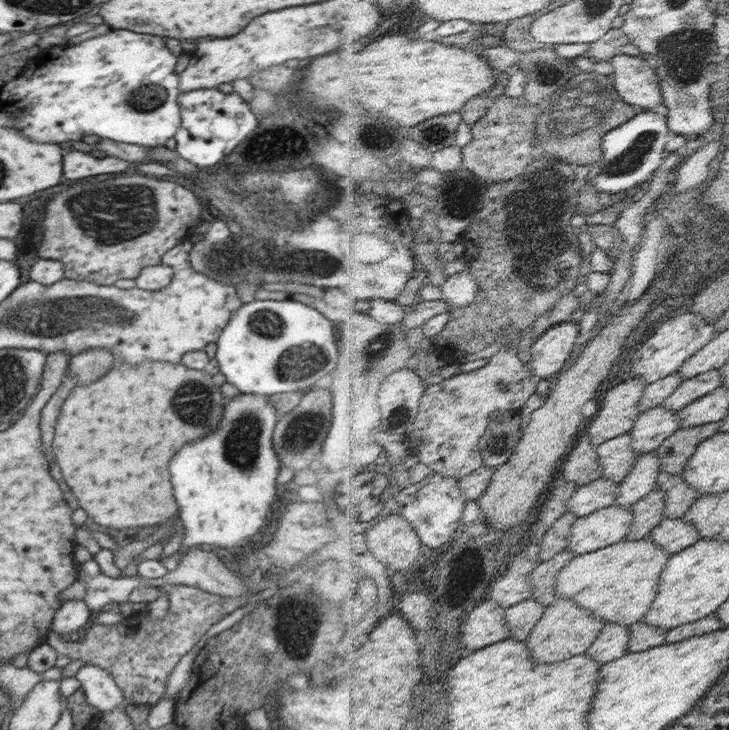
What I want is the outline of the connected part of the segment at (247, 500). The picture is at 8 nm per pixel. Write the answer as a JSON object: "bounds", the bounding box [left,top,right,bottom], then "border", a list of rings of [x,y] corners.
{"bounds":[170,393,281,554],"border":[[[242,393],[234,396],[226,402],[224,418],[214,432],[200,440],[194,440],[192,444],[186,444],[176,456],[172,456],[170,478],[186,530],[183,541],[185,545],[213,544],[220,546],[227,554],[227,550],[250,547],[250,539],[264,526],[270,504],[276,498],[276,479],[281,468],[280,461],[272,450],[272,434],[280,416],[268,402],[268,397]]]}

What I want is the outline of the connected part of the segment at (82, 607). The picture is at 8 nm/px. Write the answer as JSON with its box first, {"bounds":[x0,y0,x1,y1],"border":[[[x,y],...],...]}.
{"bounds":[51,599,90,635],"border":[[[82,599],[63,601],[56,612],[51,630],[58,634],[68,635],[76,632],[82,626],[88,626],[90,610]]]}

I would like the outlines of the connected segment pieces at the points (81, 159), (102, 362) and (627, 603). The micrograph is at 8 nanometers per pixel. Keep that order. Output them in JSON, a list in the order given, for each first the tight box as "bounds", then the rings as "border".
[{"bounds":[64,150,132,180],"border":[[[70,150],[64,152],[64,176],[78,180],[78,178],[88,178],[96,174],[116,174],[116,172],[128,172],[132,168],[130,162],[118,160],[118,158],[94,158],[86,152],[80,150]]]},{"bounds":[66,348,115,384],"border":[[[96,348],[82,352],[68,361],[66,376],[80,380],[82,384],[94,382],[98,376],[106,374],[115,362],[114,356],[106,348]]]},{"bounds":[557,537,674,627],"border":[[[651,537],[636,541],[626,538],[608,548],[574,558],[558,577],[557,598],[578,600],[584,608],[590,608],[596,616],[603,618],[606,622],[617,622],[631,627],[633,624],[644,620],[648,611],[651,610],[658,598],[664,571],[666,571],[673,556],[674,554],[656,544]]]}]

